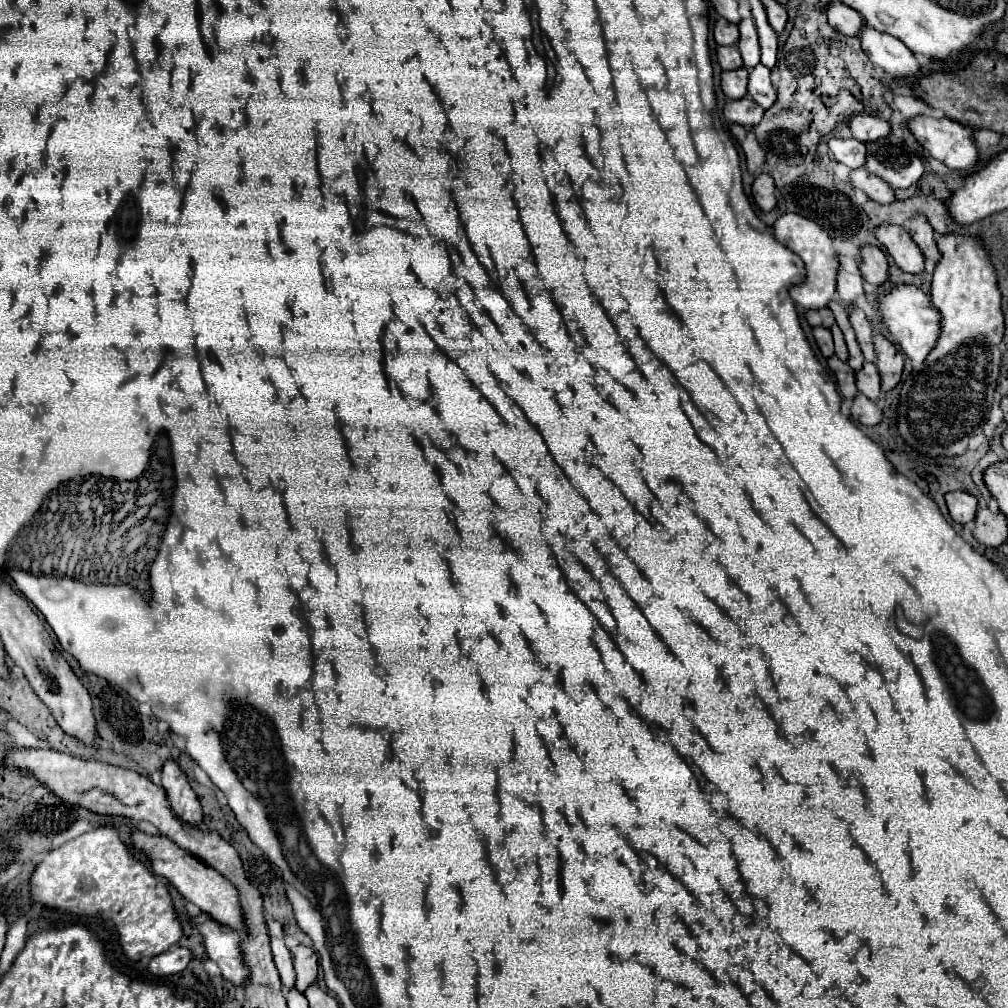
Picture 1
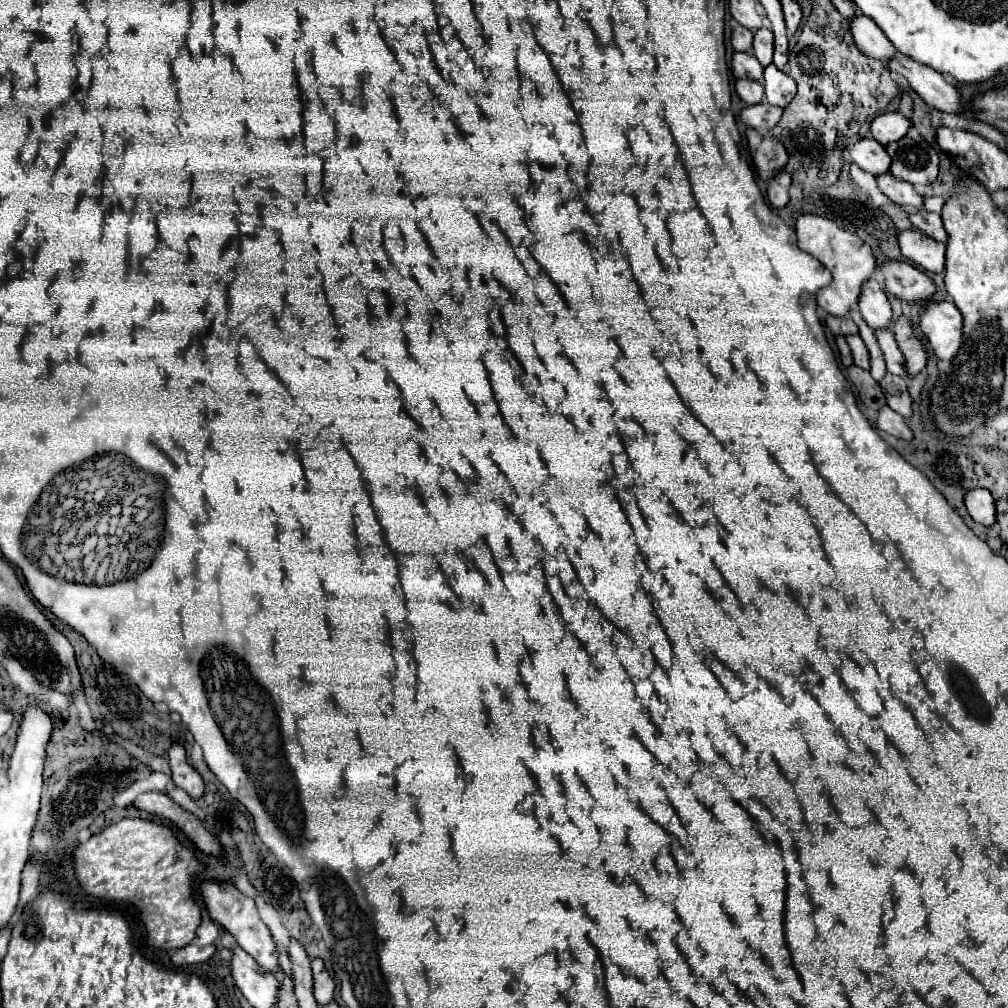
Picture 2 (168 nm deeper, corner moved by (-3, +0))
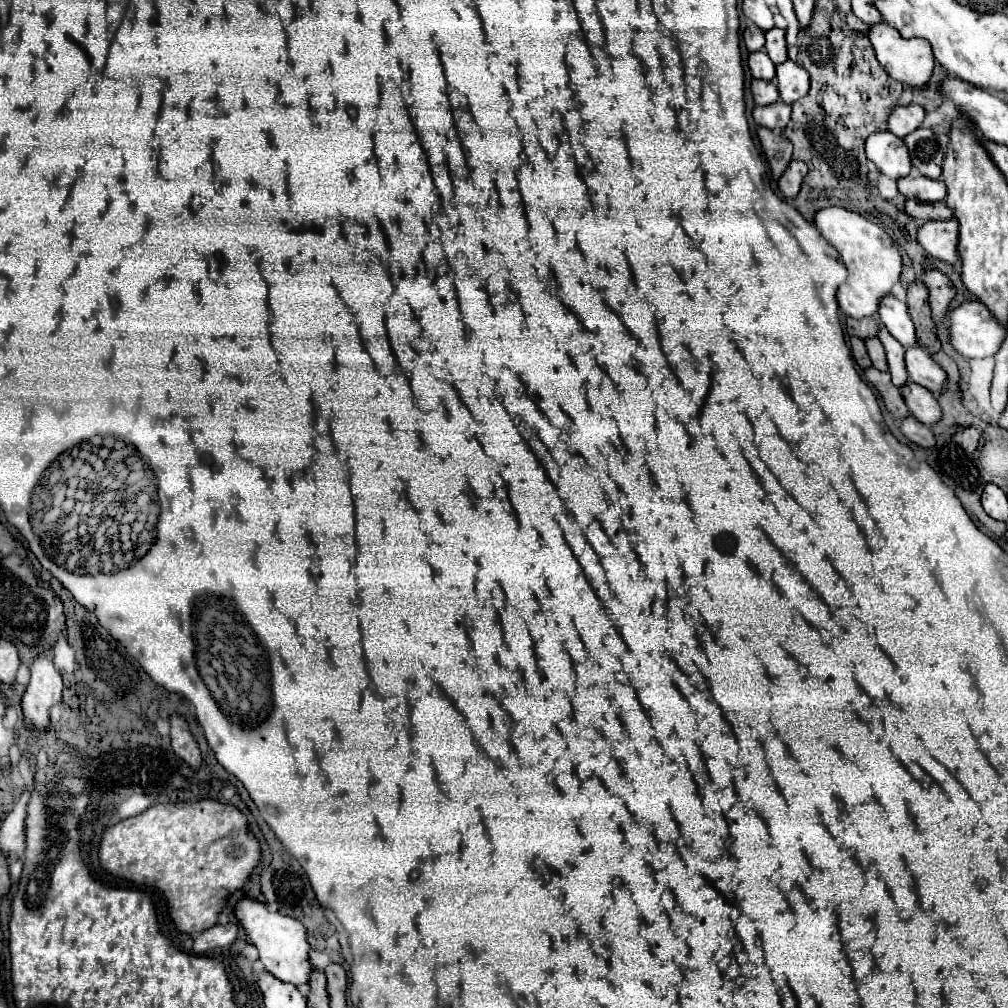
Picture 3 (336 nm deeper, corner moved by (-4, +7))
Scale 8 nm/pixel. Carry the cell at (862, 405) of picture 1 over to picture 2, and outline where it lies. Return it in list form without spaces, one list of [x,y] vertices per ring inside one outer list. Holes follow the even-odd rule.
[[[889,406],[881,408],[879,418],[877,418],[877,428],[891,434],[891,436],[897,436],[897,438],[903,438],[903,440],[913,440],[913,432],[905,424],[905,418],[901,414],[897,414],[895,410],[891,410]]]

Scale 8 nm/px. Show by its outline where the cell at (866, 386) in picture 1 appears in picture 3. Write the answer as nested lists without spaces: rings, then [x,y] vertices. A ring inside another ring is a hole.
[[[908,381],[906,385],[900,387],[900,393],[902,393],[902,397],[904,397],[910,413],[912,413],[920,423],[932,425],[932,423],[936,423],[936,421],[940,419],[940,413],[942,413],[942,411],[940,411],[938,401],[936,401],[934,395],[932,395],[928,389],[924,389],[922,385]]]

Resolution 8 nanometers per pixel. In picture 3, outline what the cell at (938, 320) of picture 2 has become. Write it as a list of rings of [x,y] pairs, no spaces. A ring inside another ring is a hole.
[[[964,301],[950,311],[948,335],[952,347],[964,357],[990,357],[998,351],[1006,327],[1002,327],[978,301]]]

